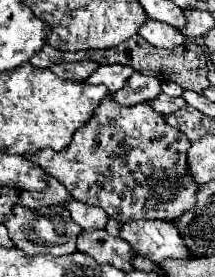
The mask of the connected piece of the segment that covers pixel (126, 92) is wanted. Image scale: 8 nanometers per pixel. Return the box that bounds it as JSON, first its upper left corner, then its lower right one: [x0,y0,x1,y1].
[111,75,161,105]

